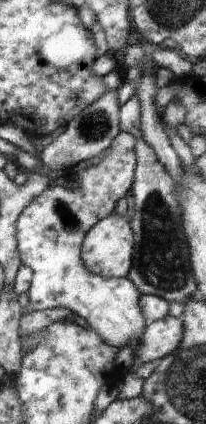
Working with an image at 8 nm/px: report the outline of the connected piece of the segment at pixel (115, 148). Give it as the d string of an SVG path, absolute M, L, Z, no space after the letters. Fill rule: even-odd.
M122 131L116 135L109 147L110 153L98 164L76 172L77 183L74 190L49 186L24 208L16 221L17 247L21 263L28 266L33 274L32 284L29 286L29 307L32 310L41 311L54 307L70 309L79 321L92 327L111 347L121 349L130 346L136 352L147 324L141 309L141 291L129 278L113 279L95 275L85 267L81 257L81 246L88 230L114 212L116 202L126 196L130 186L133 186L132 180L135 180L137 154L134 154L134 136Z

